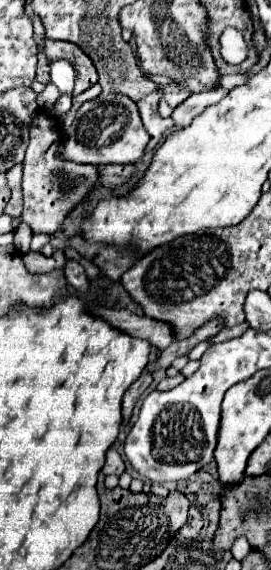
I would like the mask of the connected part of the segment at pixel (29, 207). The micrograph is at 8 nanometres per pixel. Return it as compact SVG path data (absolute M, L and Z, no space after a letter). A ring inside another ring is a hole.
M42 109L38 111L34 125L30 127L30 145L26 149L24 161L24 211L22 221L32 229L32 233L52 235L66 219L66 215L92 191L98 183L98 167L78 165L72 161L62 161L58 157L60 137L56 135L56 121L50 119Z

